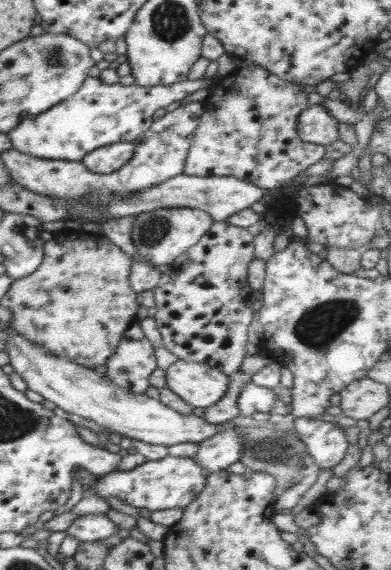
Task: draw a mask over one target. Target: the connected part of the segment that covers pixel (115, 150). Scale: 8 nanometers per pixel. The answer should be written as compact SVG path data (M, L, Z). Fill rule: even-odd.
M118 142L86 154L81 161L94 173L110 174L122 168L134 156L135 149L133 142Z

